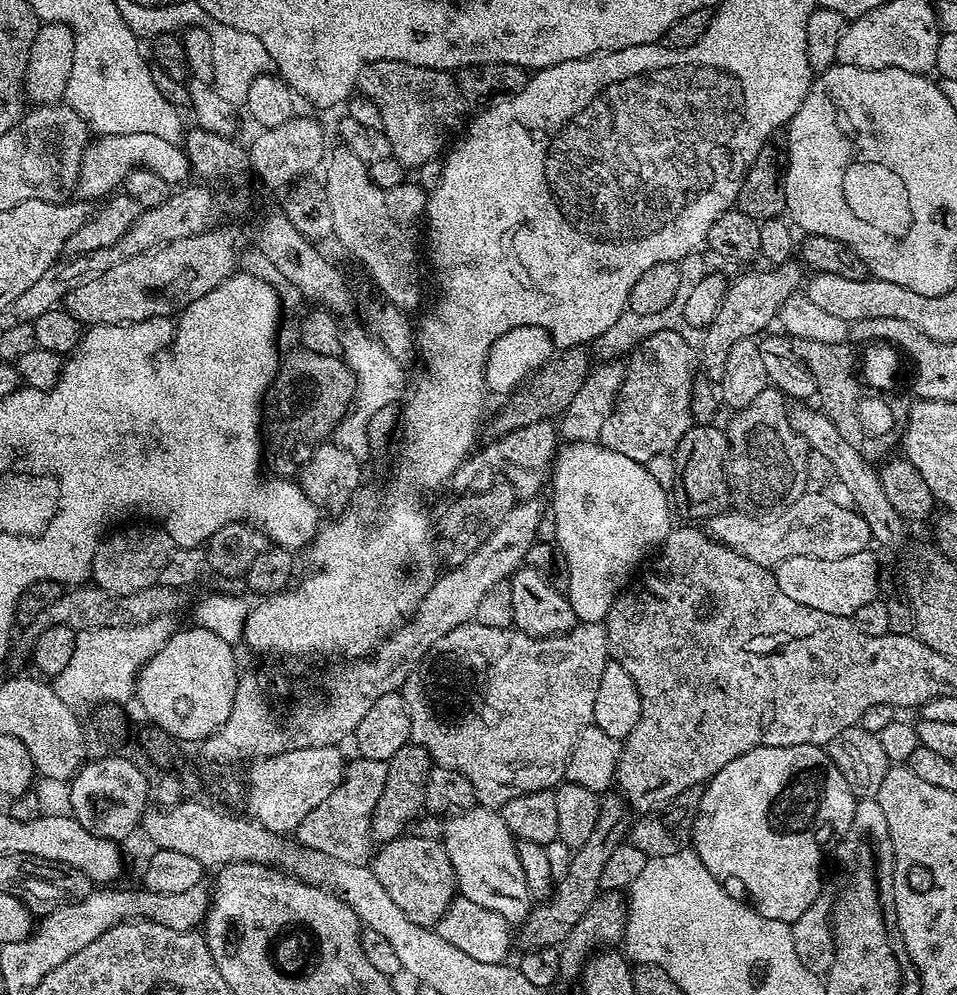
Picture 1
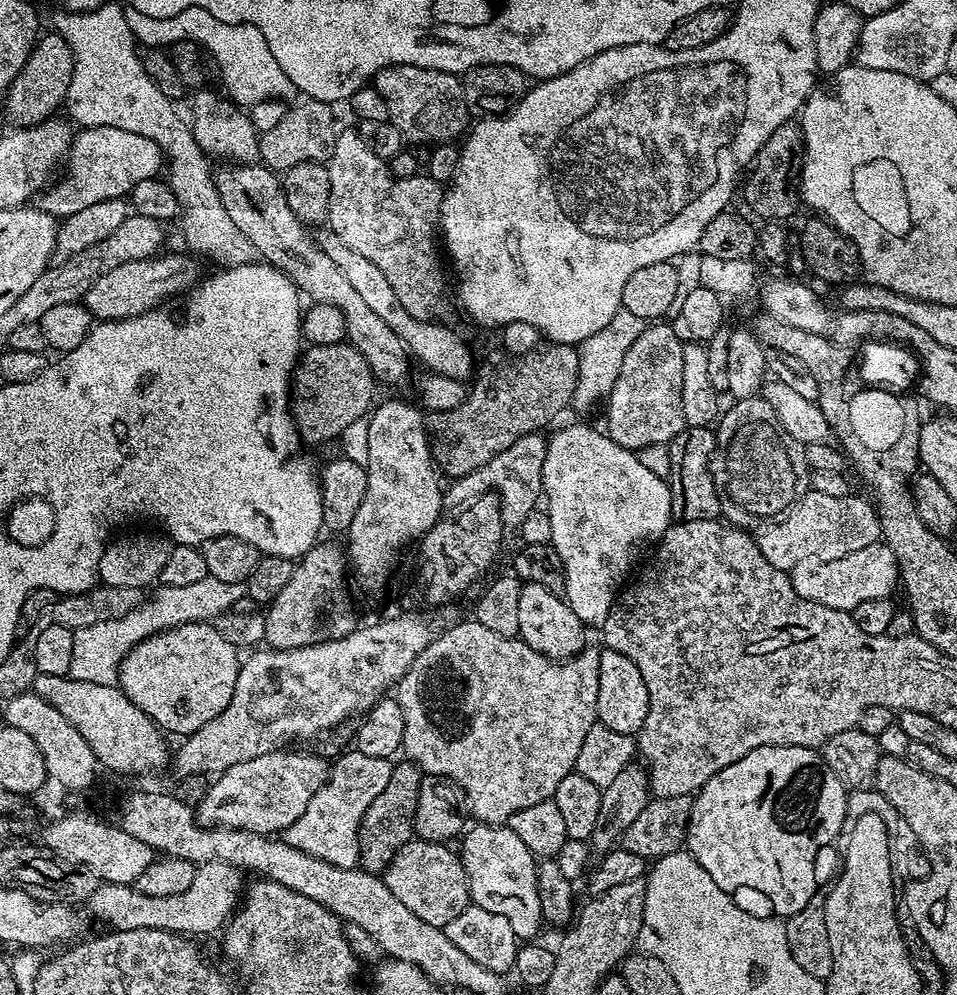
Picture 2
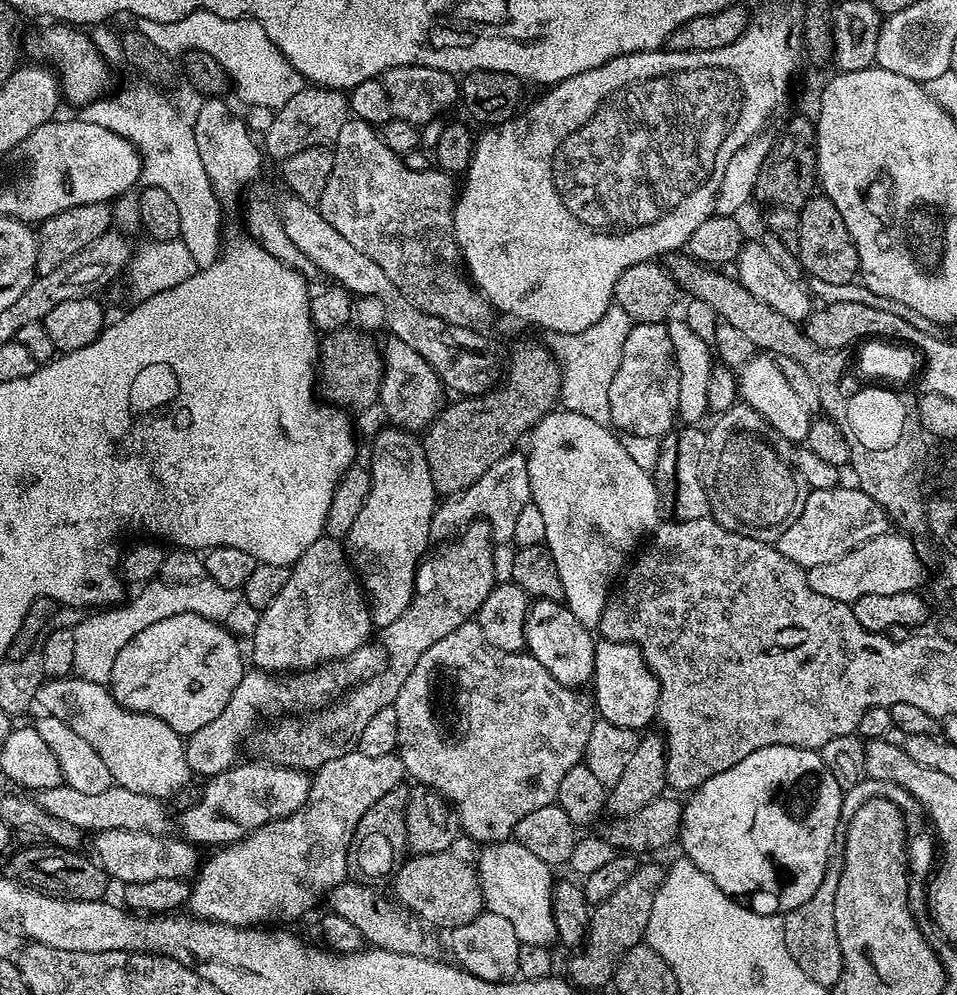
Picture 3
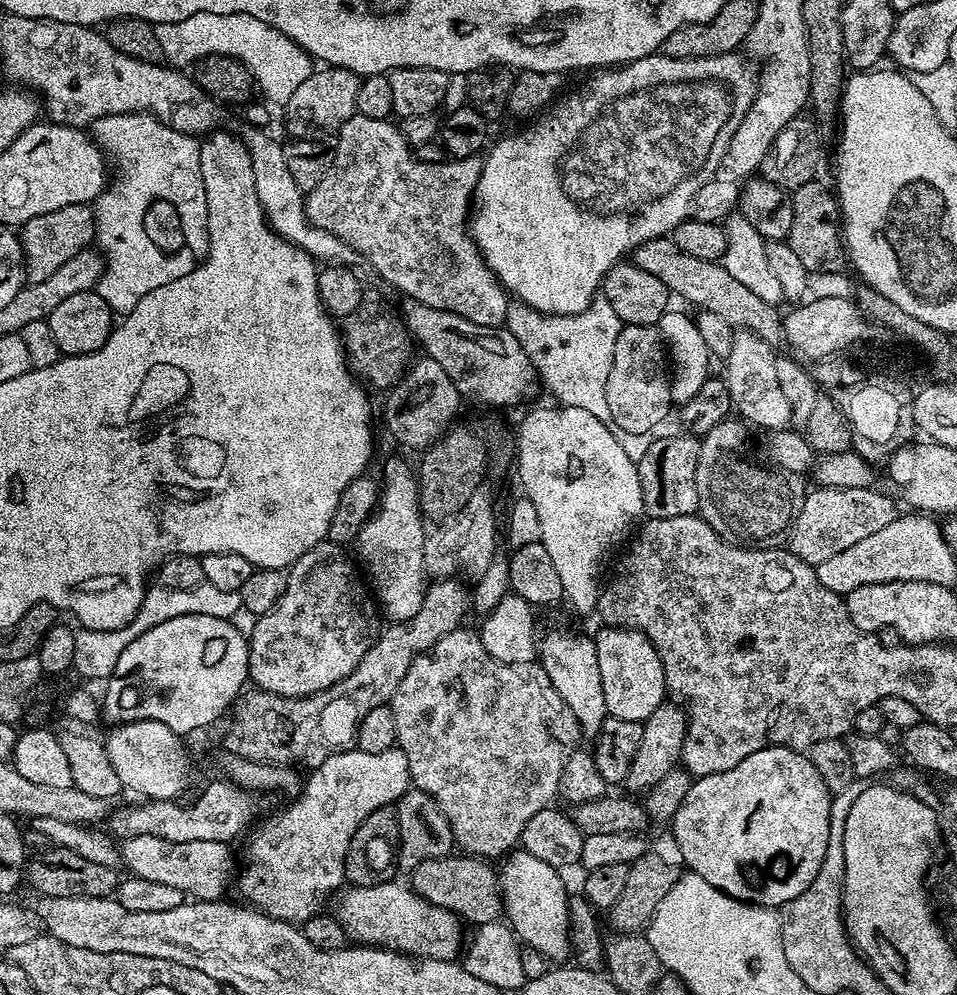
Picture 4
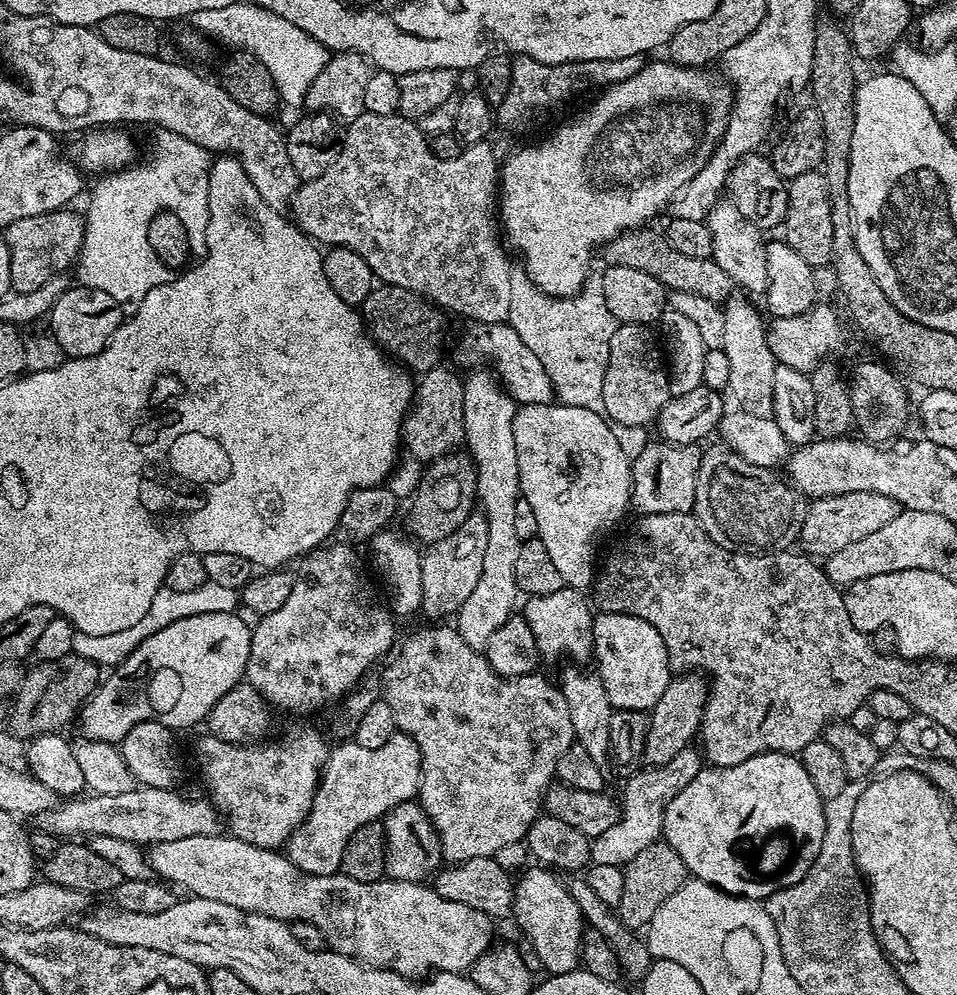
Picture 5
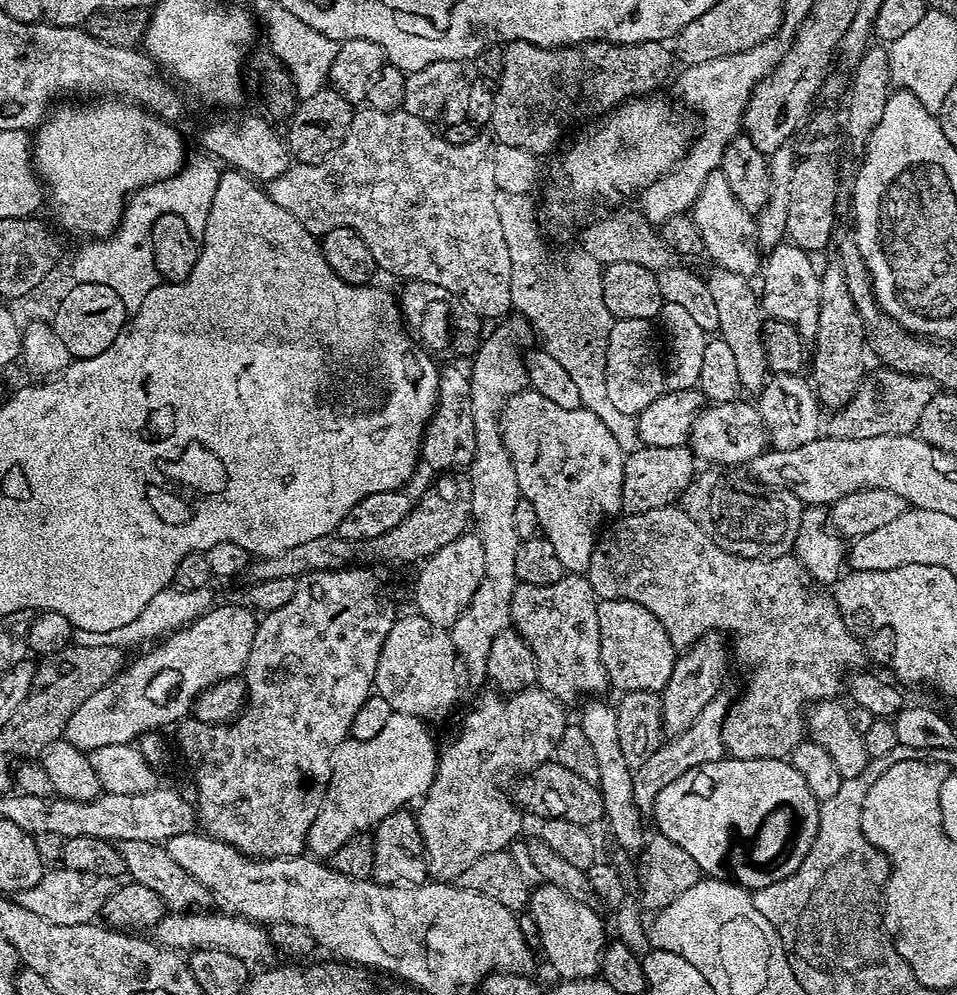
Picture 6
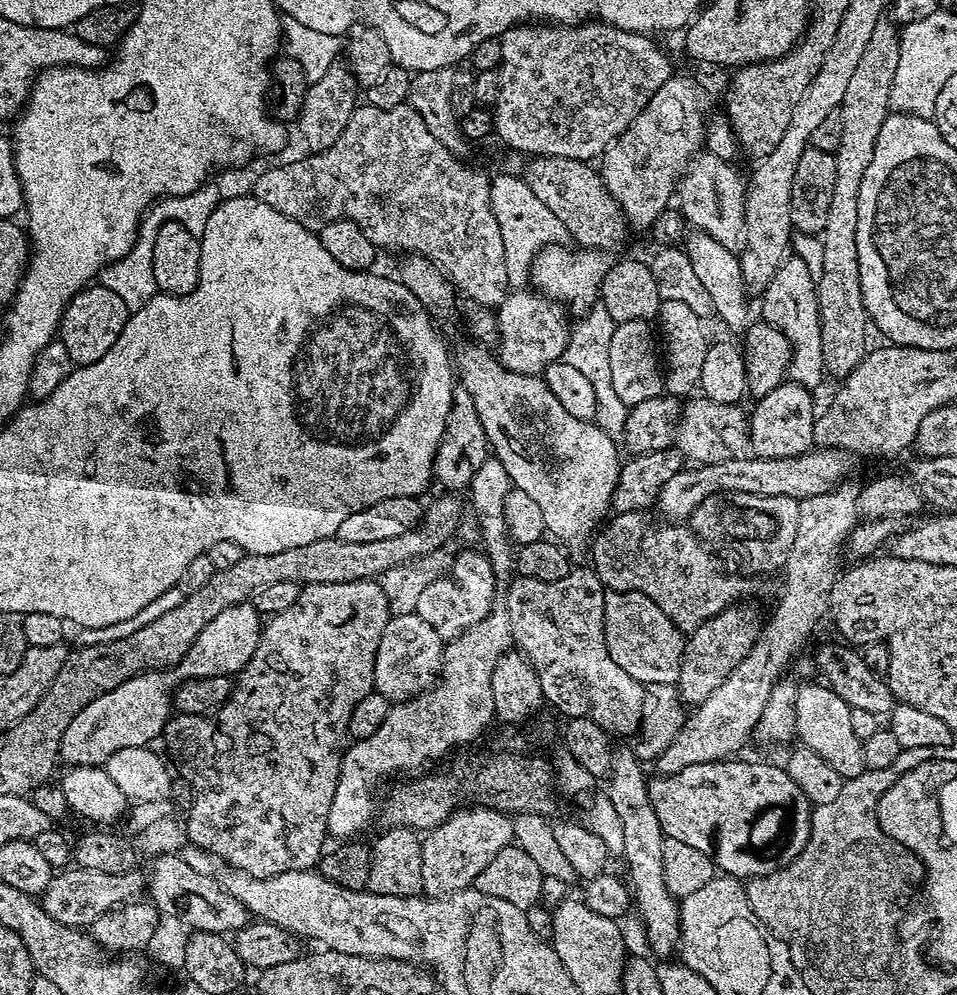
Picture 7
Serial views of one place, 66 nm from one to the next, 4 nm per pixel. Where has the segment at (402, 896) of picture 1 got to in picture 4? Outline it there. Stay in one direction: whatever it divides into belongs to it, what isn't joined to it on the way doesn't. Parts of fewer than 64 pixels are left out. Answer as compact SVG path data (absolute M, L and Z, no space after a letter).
M449 854L440 860L427 860L411 869L410 886L426 902L450 910L461 921L479 926L491 920L500 920L502 916L502 893L498 872L491 868L487 859L471 854Z

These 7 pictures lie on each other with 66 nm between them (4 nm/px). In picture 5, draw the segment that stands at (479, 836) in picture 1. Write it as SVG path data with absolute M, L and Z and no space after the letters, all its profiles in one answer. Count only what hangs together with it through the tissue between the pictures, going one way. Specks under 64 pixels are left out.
M535 866L516 884L514 917L525 932L527 943L532 945L544 963L544 972L557 976L577 971L582 964L586 923L578 910L578 902L568 892L567 883L559 880L555 871Z

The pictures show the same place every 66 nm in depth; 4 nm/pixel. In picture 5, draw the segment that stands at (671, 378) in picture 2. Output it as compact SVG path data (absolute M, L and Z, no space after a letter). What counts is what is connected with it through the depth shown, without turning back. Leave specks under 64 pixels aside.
M620 324L614 330L614 338L610 338L610 358L606 366L606 378L602 382L603 415L612 424L644 428L655 421L669 399L668 370L657 333L647 324Z

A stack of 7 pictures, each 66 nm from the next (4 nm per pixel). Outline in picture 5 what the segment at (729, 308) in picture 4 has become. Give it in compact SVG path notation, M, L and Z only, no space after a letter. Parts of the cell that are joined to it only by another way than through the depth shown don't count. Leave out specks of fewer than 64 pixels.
M641 226L631 229L621 236L616 236L602 250L602 256L607 265L633 267L634 270L643 270L656 278L661 285L671 291L696 293L707 300L721 303L733 293L734 285L728 274L711 257L693 258L670 246L670 242L661 231L650 230Z

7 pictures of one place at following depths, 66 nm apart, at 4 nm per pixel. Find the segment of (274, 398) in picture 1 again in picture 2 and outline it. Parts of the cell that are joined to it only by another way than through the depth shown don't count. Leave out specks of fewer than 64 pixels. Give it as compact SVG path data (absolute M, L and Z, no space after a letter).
M347 342L305 347L296 362L290 385L290 411L305 445L324 444L340 436L355 420L363 421L373 407L372 368L357 348Z

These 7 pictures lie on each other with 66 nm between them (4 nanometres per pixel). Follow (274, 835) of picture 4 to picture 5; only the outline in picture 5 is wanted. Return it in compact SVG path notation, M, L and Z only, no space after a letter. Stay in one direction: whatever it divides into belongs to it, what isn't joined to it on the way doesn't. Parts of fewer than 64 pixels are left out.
M397 734L383 746L367 748L354 742L340 744L328 753L328 761L316 787L312 809L296 833L288 839L286 855L309 876L335 876L340 872L346 842L354 830L375 820L383 821L394 806L413 799L420 791L420 751L412 737Z

